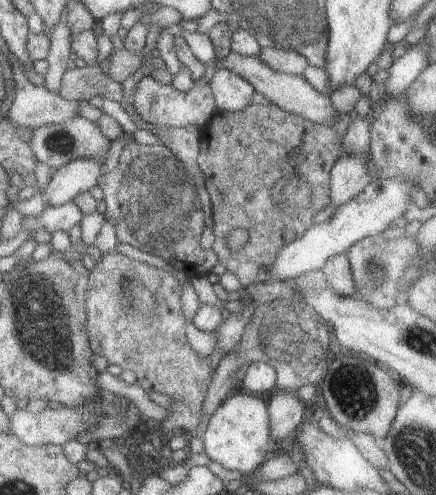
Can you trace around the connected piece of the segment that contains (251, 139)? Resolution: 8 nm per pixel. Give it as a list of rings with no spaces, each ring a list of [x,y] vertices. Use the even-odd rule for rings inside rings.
[[[255,92],[246,108],[234,112],[215,111],[210,121],[200,128],[198,148],[202,156],[209,156],[211,168],[210,176],[204,177],[205,188],[211,202],[211,228],[214,235],[211,249],[216,253],[217,262],[236,276],[242,288],[268,281],[268,268],[274,262],[278,250],[308,230],[313,225],[312,216],[329,204],[329,170],[341,154],[340,141],[350,121],[346,113],[337,113],[330,124],[319,125],[283,111],[260,93]],[[278,178],[286,178],[288,180],[286,184],[290,184],[292,180],[302,182],[306,190],[310,190],[306,194],[306,200],[294,204],[294,208],[290,210],[288,206],[280,204],[278,202],[280,196],[272,194],[272,190],[276,190]],[[229,229],[247,230],[248,242],[240,250],[226,248],[223,235]]]

